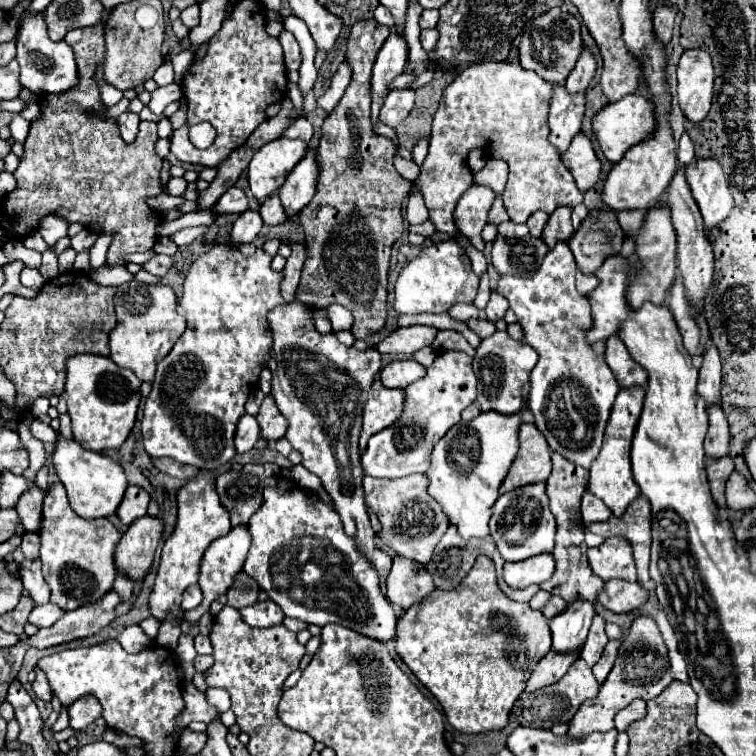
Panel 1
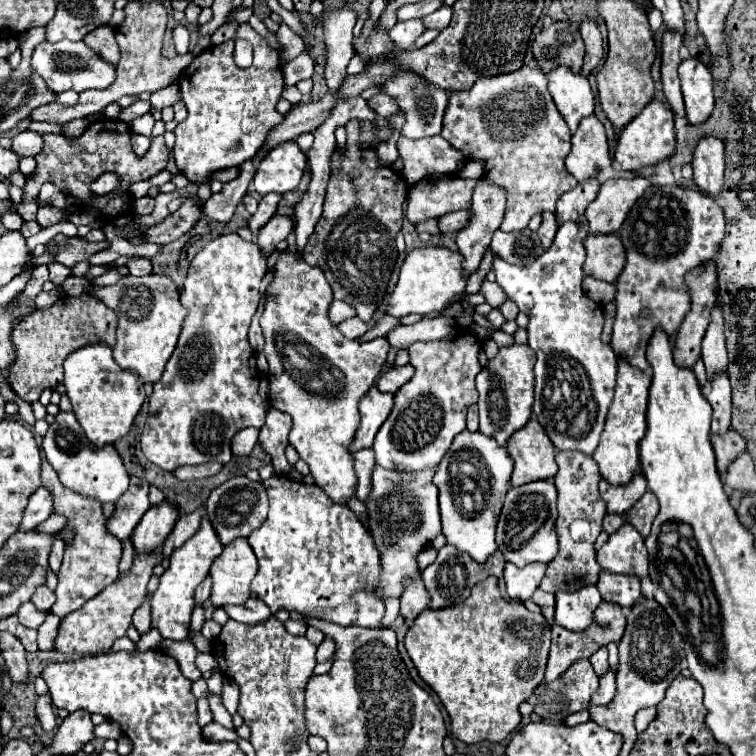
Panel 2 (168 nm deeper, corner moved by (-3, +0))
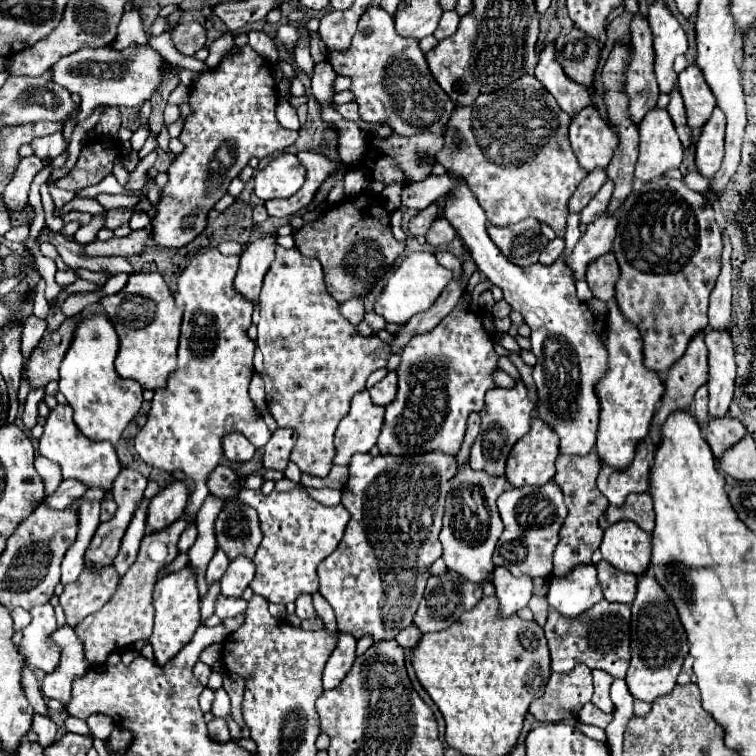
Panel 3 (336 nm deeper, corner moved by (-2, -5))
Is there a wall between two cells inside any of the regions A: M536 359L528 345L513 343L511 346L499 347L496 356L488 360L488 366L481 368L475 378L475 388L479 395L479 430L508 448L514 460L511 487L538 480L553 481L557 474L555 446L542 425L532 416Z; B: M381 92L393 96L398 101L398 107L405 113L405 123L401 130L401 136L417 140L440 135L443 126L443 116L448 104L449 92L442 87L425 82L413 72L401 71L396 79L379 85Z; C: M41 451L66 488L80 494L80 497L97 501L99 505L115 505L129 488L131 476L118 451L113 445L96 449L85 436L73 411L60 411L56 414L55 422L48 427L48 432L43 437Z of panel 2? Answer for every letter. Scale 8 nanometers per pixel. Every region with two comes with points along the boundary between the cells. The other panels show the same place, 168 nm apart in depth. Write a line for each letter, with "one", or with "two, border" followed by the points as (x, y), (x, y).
A: two, border (532, 416), (518, 429), (505, 444)
B: one
C: one

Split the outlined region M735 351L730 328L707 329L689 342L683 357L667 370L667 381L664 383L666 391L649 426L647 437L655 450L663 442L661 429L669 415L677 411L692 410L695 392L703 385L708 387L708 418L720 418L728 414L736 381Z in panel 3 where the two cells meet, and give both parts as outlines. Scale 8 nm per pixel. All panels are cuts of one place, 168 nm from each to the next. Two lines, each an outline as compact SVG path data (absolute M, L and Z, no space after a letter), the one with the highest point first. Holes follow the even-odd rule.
M730 328L707 329L704 343L708 350L708 418L728 414L736 381L735 347Z
M705 332L698 333L696 338L689 342L689 346L687 350L685 350L683 357L677 360L676 363L667 370L667 381L664 383L666 391L663 394L658 409L656 409L655 415L653 415L647 435L651 443L653 443L655 450L657 450L661 442L663 442L661 429L662 425L664 425L665 421L669 418L669 415L677 411L692 410L695 392L708 383L708 350L704 343L704 335Z

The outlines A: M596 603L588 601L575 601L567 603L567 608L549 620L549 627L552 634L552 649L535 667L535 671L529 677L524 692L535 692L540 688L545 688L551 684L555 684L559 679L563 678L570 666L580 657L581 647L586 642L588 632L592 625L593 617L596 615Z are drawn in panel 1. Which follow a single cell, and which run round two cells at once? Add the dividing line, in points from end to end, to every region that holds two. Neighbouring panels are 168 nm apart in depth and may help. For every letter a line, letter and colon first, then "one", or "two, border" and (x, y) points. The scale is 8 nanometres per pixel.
A: two, border (580, 648), (578, 647), (571, 652), (558, 652), (554, 648), (552, 649)

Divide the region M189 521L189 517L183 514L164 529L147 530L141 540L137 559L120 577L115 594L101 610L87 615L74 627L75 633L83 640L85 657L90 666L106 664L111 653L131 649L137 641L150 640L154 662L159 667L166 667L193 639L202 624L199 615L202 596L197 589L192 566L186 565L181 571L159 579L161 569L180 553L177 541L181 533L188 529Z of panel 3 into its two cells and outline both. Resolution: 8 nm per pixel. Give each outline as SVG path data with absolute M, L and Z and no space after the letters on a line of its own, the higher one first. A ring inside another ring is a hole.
M183 514L164 529L147 530L141 540L137 559L127 573L120 577L115 594L101 610L87 615L77 627L74 627L75 633L83 640L85 657L90 666L106 664L111 653L131 649L137 641L150 640L155 618L154 586L159 582L161 569L169 565L180 553L177 541L181 533L188 529L189 521L189 517Z
M186 565L177 573L165 575L154 586L155 618L150 642L154 652L154 662L157 662L159 667L166 667L171 659L174 659L195 636L197 629L202 624L201 615L199 615L201 598L202 596L197 589L195 573L190 565Z

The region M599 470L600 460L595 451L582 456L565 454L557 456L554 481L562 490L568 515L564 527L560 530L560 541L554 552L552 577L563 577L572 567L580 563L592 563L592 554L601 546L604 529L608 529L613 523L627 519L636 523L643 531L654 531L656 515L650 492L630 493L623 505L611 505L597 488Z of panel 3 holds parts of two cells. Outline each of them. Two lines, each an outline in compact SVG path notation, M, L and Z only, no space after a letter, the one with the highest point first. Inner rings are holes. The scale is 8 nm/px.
M596 452L588 455L559 454L556 459L555 483L564 495L568 515L560 530L560 541L554 552L552 577L563 577L575 565L592 563L592 554L601 546L604 530L599 526L599 516L609 506L609 500L596 485L600 470L600 460Z
M649 491L646 493L630 493L625 498L625 503L620 506L609 504L599 516L599 526L602 530L608 529L613 523L624 519L636 523L643 531L654 531L656 515Z

